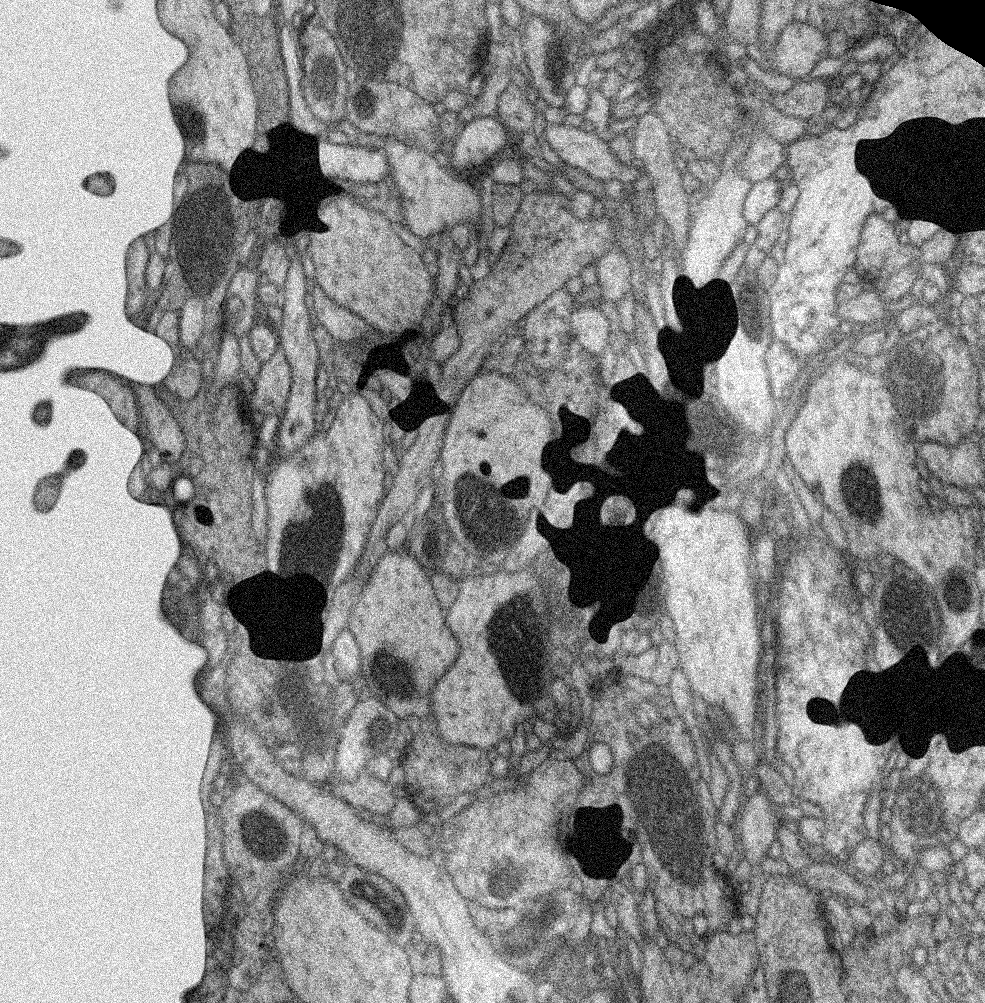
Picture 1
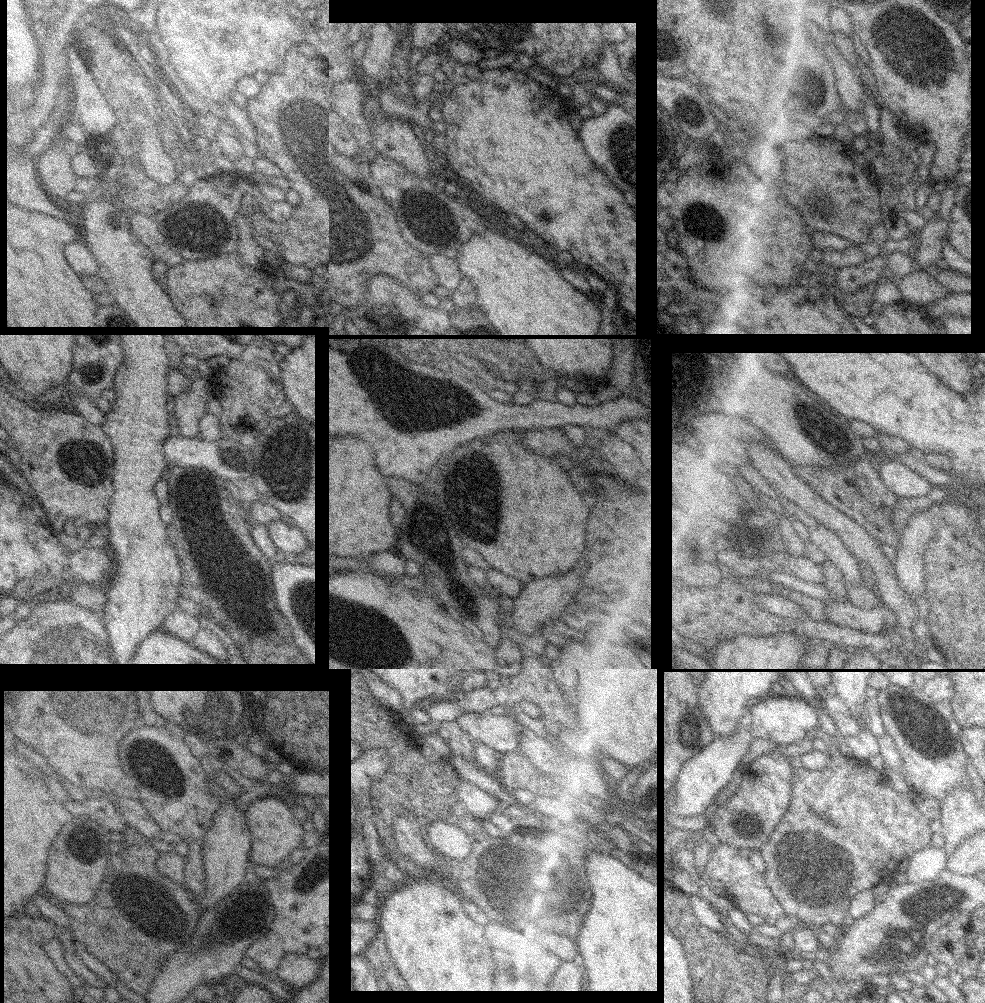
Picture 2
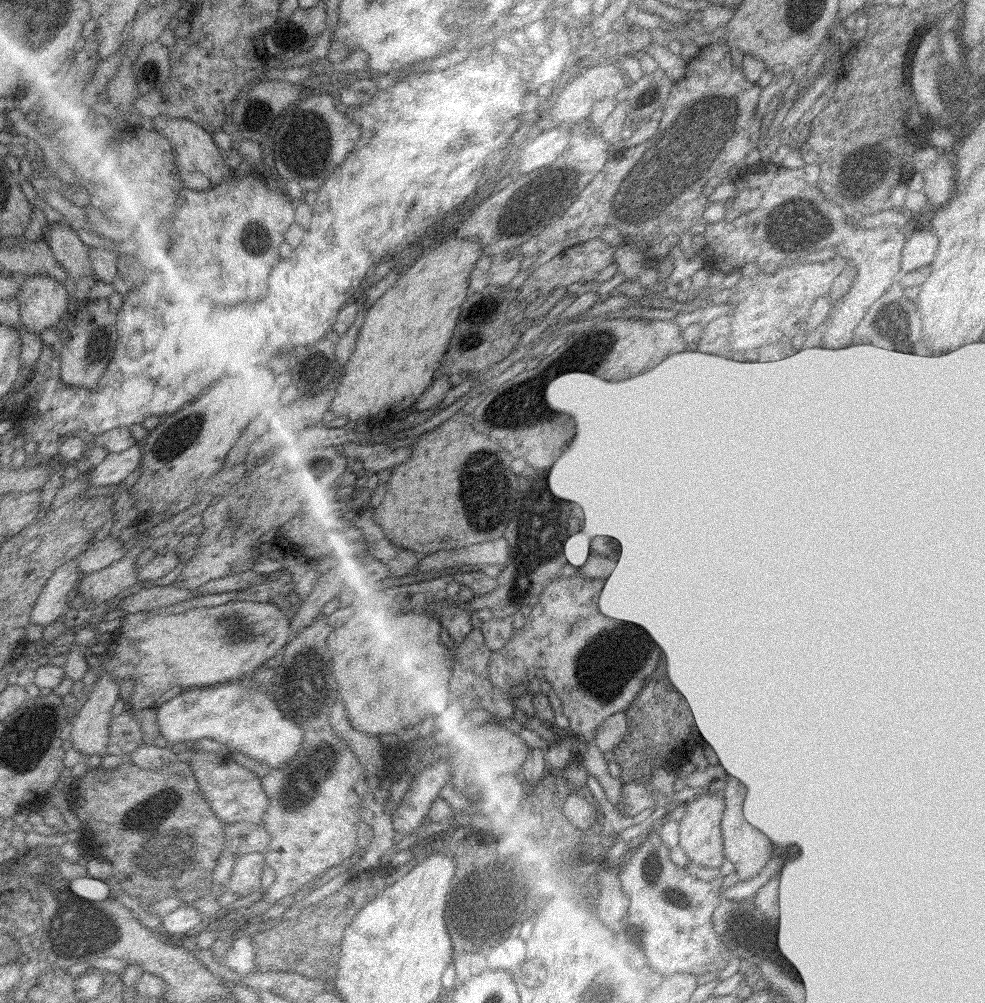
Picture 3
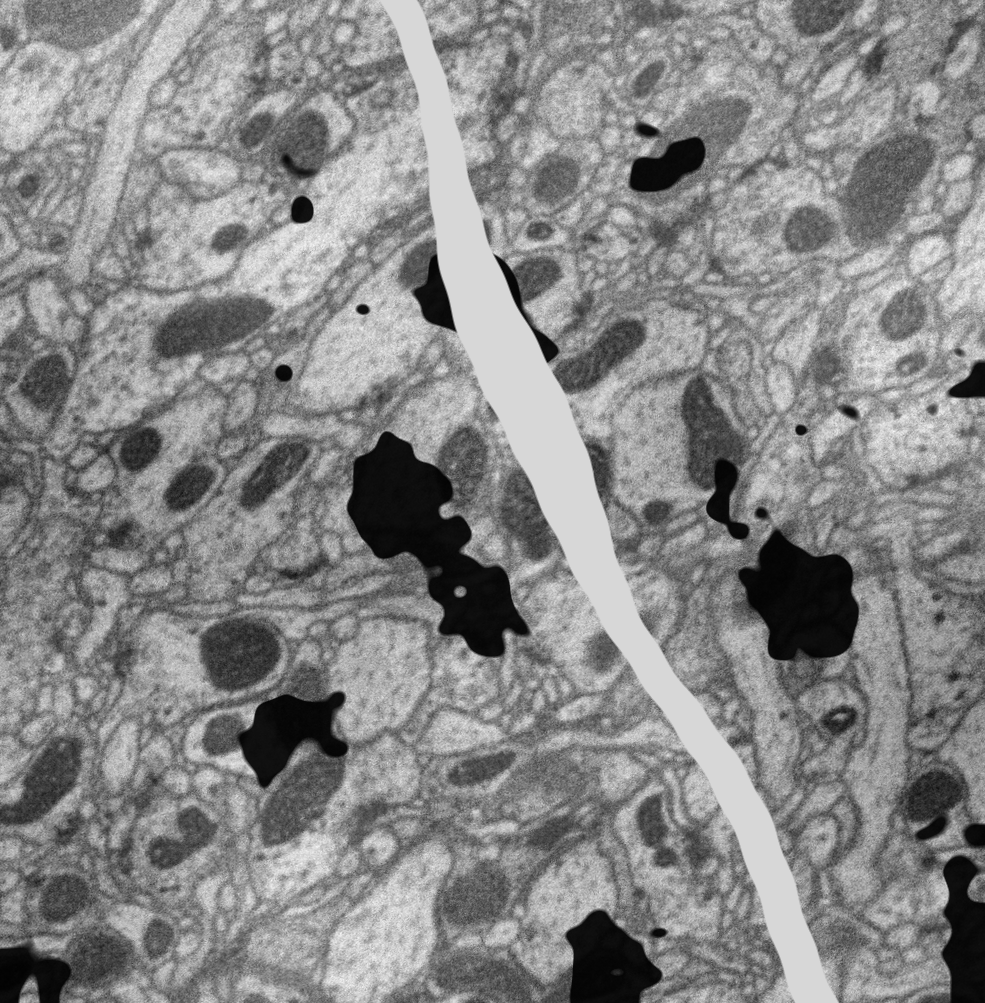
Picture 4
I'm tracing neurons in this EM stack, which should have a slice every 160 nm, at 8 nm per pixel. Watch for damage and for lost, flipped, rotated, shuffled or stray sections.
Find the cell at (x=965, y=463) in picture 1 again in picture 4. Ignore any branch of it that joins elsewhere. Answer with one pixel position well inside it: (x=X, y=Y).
(x=204, y=173)

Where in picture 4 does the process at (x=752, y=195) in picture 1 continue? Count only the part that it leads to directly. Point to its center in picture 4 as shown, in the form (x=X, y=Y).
(x=101, y=474)

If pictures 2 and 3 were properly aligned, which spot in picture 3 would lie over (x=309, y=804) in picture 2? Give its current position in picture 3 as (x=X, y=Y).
(x=665, y=815)

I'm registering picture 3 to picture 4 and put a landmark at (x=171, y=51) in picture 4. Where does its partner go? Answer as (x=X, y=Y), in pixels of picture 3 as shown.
(x=170, y=21)

